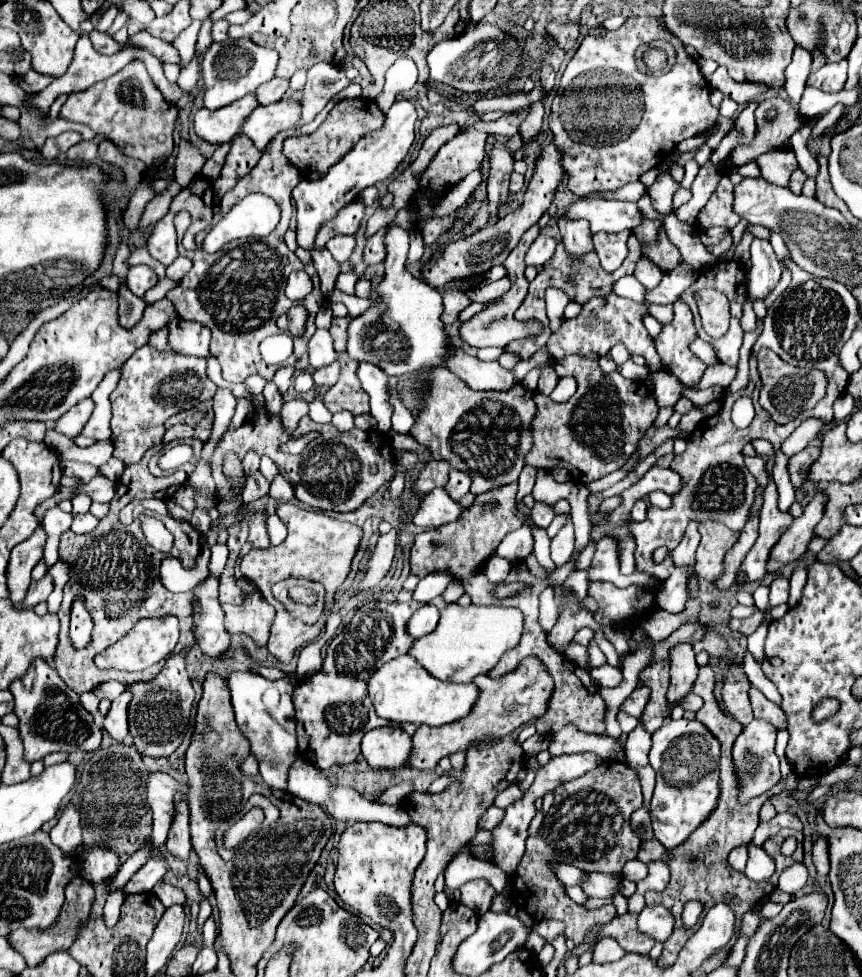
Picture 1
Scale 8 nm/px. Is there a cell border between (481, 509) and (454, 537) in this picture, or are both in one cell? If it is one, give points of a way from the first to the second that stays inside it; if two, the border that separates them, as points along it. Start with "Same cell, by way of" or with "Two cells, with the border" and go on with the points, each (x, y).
Same cell, by way of (469, 526)

